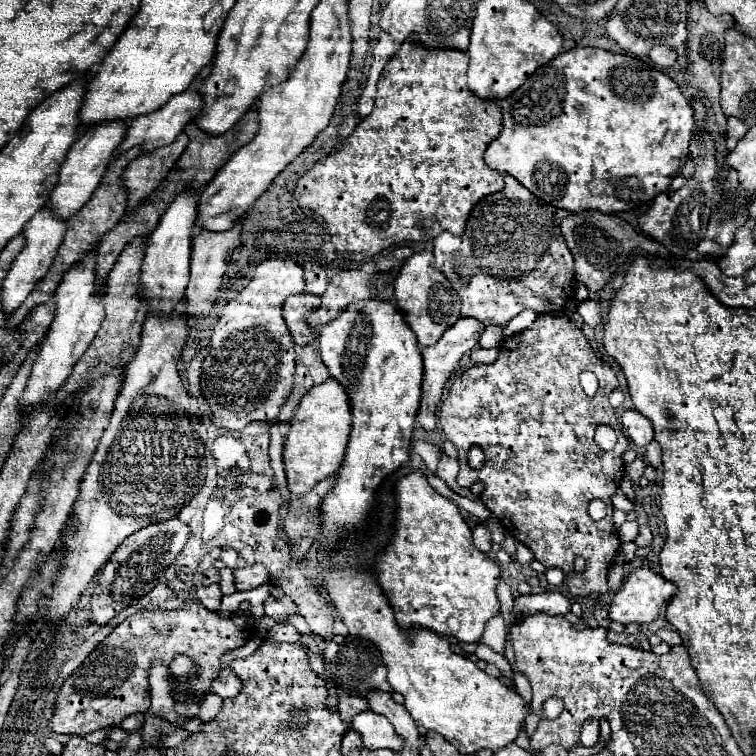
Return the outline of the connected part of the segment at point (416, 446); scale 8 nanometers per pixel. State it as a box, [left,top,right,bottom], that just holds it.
[412,442,442,472]

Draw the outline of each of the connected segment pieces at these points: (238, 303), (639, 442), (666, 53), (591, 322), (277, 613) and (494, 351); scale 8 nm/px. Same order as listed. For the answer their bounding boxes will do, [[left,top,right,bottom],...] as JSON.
[[180,260,304,430],[622,410,654,448],[650,46,678,68],[578,300,602,328],[264,596,298,622],[470,348,498,364]]

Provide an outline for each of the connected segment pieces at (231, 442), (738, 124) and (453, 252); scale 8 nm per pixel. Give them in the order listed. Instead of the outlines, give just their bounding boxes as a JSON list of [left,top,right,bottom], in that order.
[[212,430,248,468],[724,118,746,152],[434,174,576,326]]

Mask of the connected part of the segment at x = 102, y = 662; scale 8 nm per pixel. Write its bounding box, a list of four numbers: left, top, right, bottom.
[50,602,256,736]

